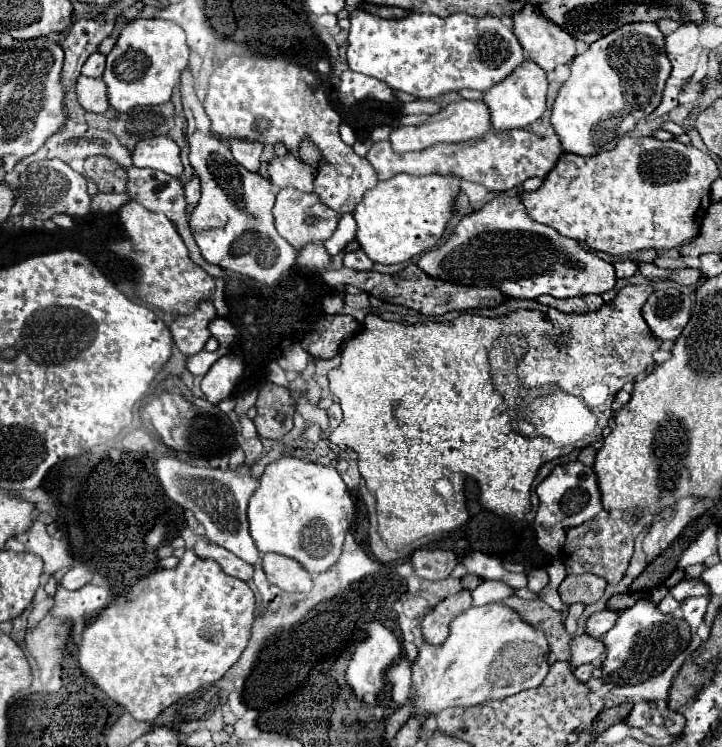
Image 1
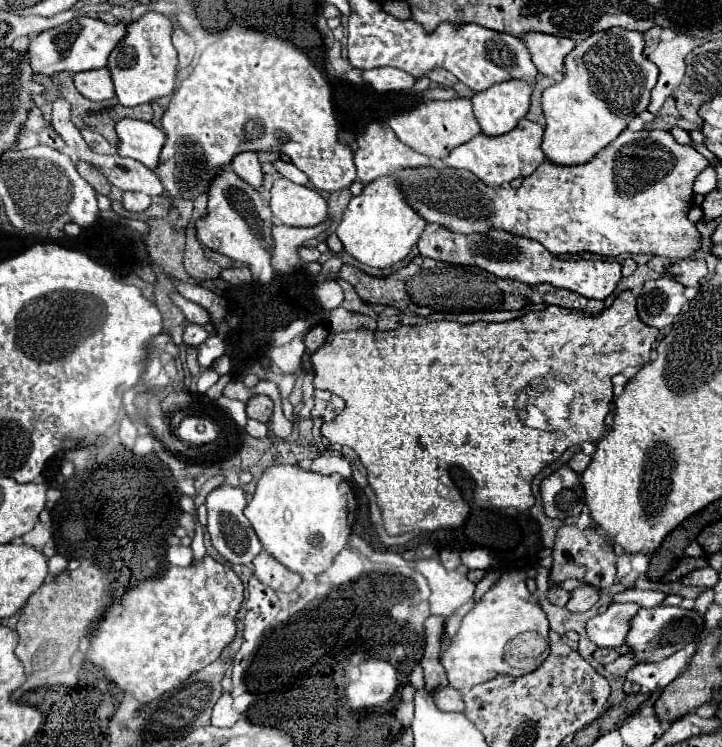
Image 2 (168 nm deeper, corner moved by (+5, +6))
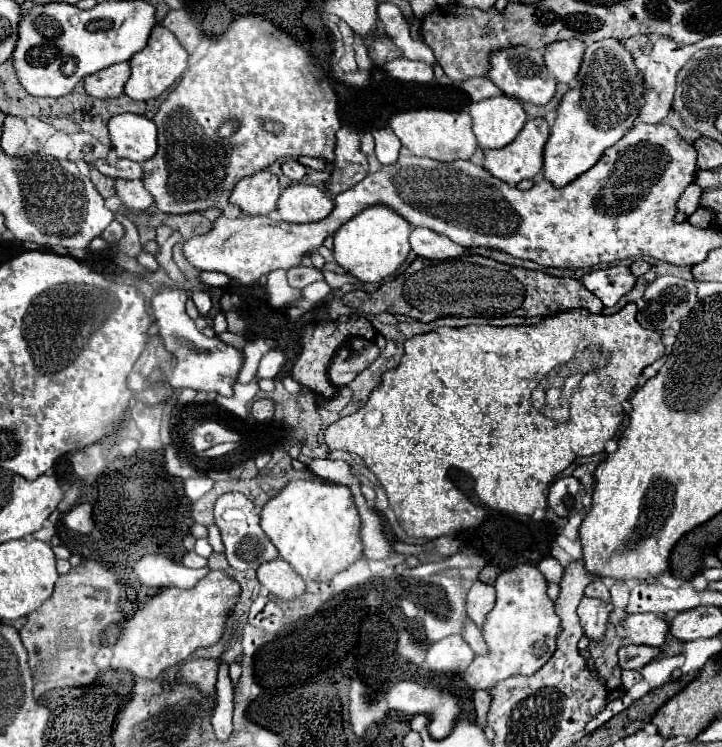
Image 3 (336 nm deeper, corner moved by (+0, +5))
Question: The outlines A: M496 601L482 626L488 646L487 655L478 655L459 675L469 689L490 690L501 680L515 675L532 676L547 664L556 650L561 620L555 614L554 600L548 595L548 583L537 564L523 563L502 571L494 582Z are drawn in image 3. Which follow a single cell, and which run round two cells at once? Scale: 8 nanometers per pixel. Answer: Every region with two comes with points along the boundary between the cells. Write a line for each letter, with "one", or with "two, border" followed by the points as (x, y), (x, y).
A: one

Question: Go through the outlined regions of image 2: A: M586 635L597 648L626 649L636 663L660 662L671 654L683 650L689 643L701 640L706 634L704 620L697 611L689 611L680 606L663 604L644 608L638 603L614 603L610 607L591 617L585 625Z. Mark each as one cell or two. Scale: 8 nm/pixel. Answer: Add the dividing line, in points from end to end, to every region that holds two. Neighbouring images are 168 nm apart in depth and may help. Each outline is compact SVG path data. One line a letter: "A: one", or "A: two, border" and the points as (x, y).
A: two, border (641, 608), (629, 620), (629, 627), (624, 638), (625, 646)

